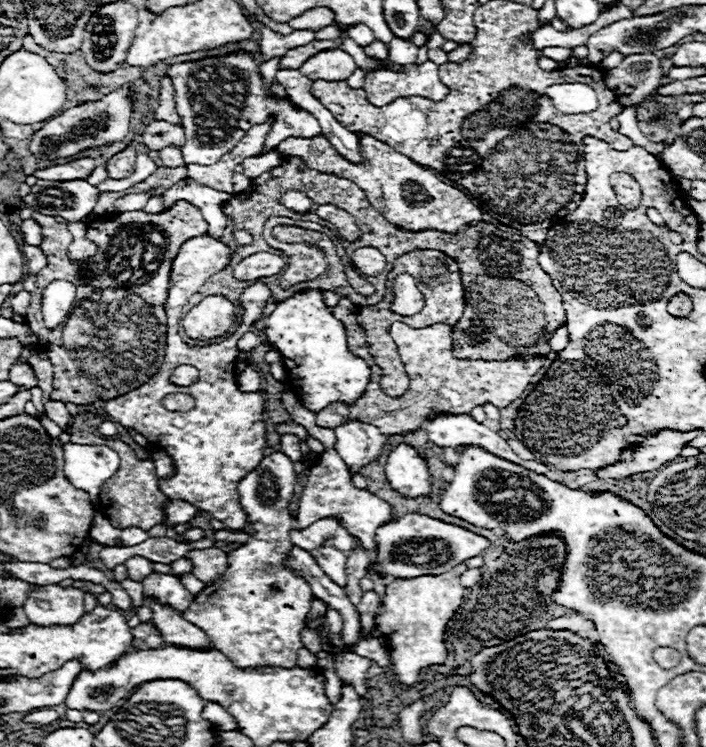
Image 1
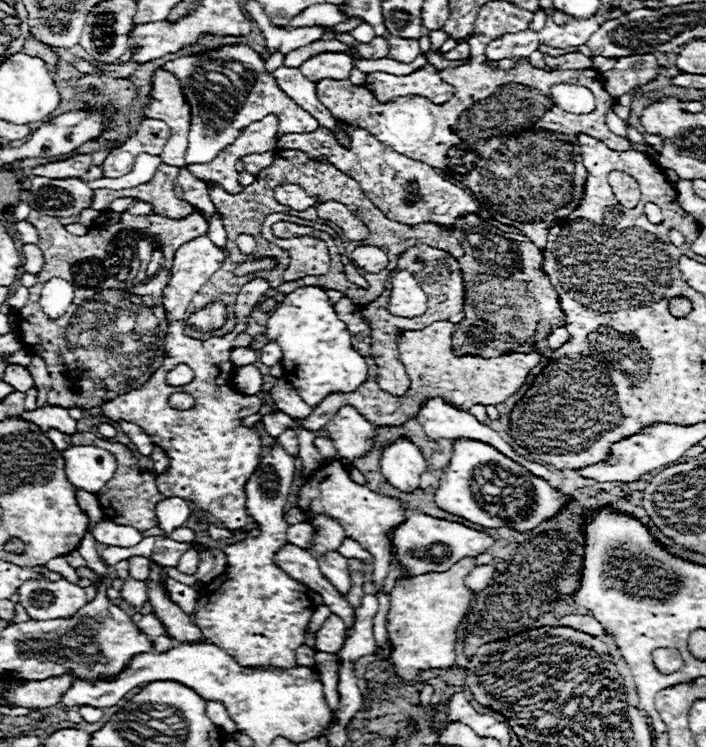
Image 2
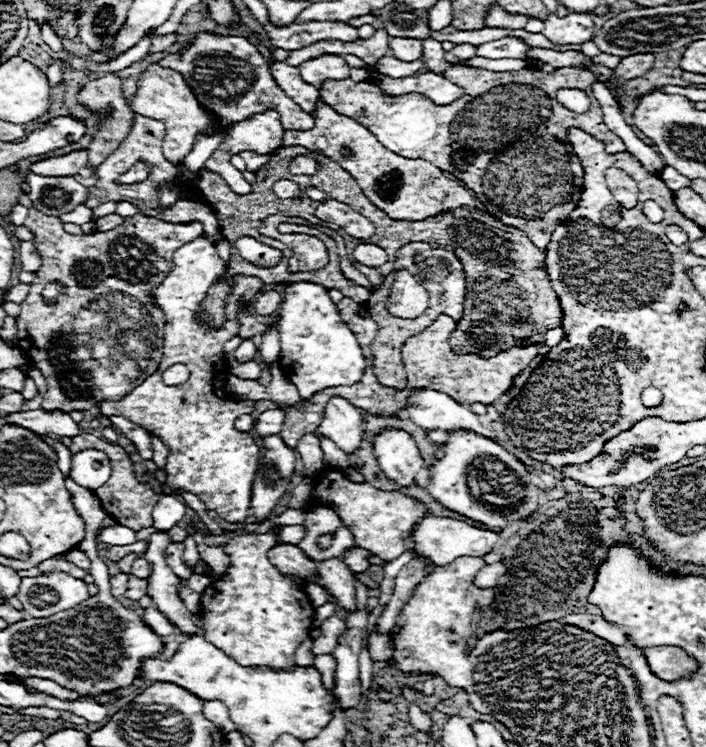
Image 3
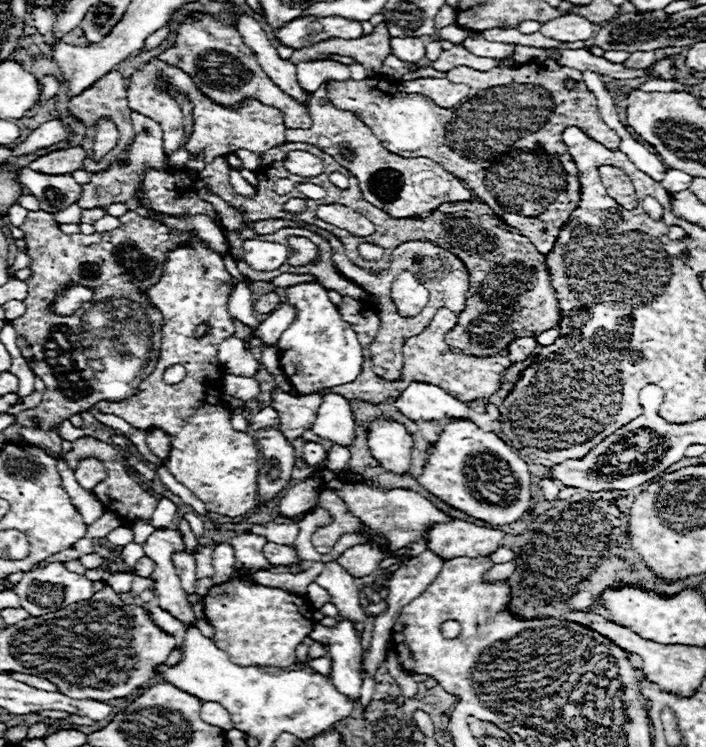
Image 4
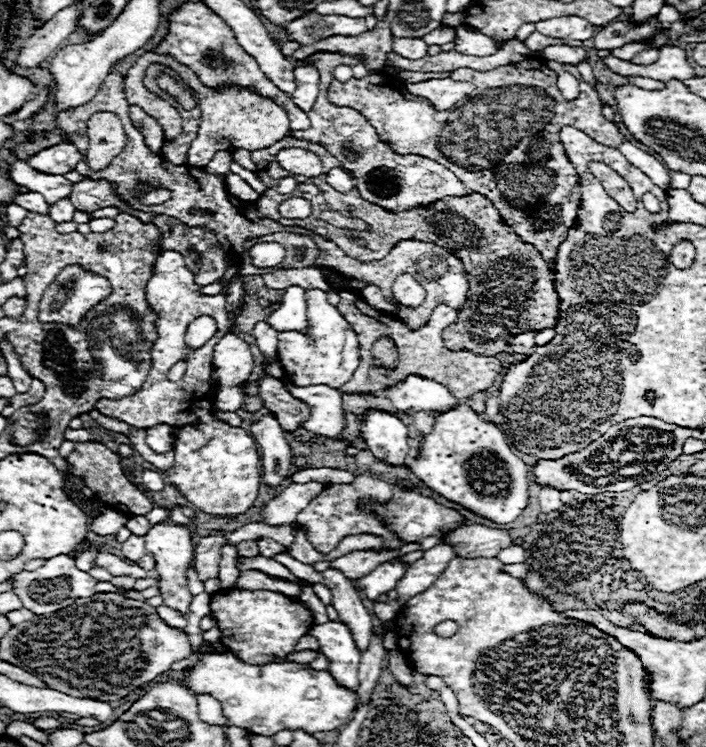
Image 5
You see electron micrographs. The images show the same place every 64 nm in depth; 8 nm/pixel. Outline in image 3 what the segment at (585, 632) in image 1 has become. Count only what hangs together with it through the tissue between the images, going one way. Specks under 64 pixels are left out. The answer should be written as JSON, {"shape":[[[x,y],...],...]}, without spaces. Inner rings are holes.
{"shape":[[[580,612],[580,614],[568,614],[560,620],[562,624],[574,624],[578,628],[584,628],[616,646],[626,646],[626,632],[610,622],[606,622],[602,616],[594,616],[594,614],[586,614],[586,612]]]}

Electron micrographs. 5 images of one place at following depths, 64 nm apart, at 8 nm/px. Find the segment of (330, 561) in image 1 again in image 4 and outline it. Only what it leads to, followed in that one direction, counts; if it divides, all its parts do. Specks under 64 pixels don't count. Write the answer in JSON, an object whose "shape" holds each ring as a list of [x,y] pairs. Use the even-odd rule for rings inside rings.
{"shape":[[[326,562],[324,570],[316,576],[314,582],[330,592],[332,604],[338,608],[340,616],[354,622],[358,638],[362,640],[364,624],[366,624],[368,614],[364,612],[364,608],[360,604],[358,588],[354,584],[354,578],[338,562]]]}

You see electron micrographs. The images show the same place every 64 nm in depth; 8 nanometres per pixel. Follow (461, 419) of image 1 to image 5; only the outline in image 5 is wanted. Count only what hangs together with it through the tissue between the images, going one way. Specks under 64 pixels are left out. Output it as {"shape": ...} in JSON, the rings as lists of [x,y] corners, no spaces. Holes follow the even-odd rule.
{"shape":[[[416,374],[406,376],[402,382],[394,386],[388,386],[386,390],[382,390],[382,396],[392,400],[392,404],[398,410],[416,408],[428,412],[428,410],[446,410],[458,404],[458,400],[446,386]]]}

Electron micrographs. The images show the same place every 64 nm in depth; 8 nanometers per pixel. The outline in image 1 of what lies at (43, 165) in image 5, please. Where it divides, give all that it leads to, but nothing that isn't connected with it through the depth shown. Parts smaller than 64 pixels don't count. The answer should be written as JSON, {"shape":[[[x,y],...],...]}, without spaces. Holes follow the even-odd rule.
{"shape":[[[82,158],[82,160],[74,160],[68,164],[58,164],[58,166],[50,166],[50,168],[42,168],[36,170],[32,176],[42,178],[42,180],[86,180],[90,176],[90,172],[94,170],[96,160],[94,158]]]}

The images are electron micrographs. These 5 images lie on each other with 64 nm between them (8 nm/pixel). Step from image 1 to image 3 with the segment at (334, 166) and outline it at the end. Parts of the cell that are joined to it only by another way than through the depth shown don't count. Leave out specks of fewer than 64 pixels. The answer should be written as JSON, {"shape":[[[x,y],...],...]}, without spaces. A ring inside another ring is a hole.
{"shape":[[[318,98],[312,114],[316,116],[314,130],[286,130],[284,146],[302,144],[314,152],[322,152],[324,156],[330,156],[334,162],[338,162],[342,168],[346,168],[346,172],[350,172],[356,178],[364,196],[372,204],[382,208],[390,218],[424,220],[440,212],[446,212],[450,208],[474,206],[476,196],[472,190],[466,188],[464,182],[450,178],[444,170],[440,170],[428,160],[422,158],[410,160],[390,152],[374,138],[374,134],[368,128],[358,124],[354,118],[338,114],[322,98]],[[266,110],[262,114],[254,114],[254,116],[250,116],[250,118],[242,120],[242,122],[236,122],[236,124],[232,124],[228,128],[222,144],[212,152],[212,156],[208,158],[208,164],[204,168],[210,168],[210,170],[218,172],[228,182],[232,192],[236,192],[236,194],[250,194],[252,186],[244,178],[240,178],[240,172],[230,164],[230,156],[238,154],[242,150],[268,154],[268,152],[272,152],[272,150],[282,146],[282,138],[284,138],[284,128],[282,128],[282,122],[280,122],[280,114],[276,110]]]}

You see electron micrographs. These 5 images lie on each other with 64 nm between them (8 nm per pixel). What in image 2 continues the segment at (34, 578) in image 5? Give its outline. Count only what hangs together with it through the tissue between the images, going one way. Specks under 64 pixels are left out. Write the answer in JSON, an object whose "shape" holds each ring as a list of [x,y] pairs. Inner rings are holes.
{"shape":[[[60,578],[56,582],[50,580],[26,580],[20,586],[20,604],[26,608],[28,616],[34,620],[48,620],[48,618],[66,618],[72,616],[74,612],[78,612],[78,608],[82,608],[82,604],[86,604],[86,596],[84,596],[84,588],[68,582],[66,578]]]}

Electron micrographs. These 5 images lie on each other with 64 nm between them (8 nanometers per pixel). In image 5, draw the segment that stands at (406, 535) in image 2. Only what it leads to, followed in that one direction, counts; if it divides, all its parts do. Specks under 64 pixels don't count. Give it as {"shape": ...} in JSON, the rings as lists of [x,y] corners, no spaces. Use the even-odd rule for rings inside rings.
{"shape":[[[464,524],[454,528],[444,542],[452,544],[462,558],[494,558],[502,548],[512,546],[514,538],[506,530]]]}

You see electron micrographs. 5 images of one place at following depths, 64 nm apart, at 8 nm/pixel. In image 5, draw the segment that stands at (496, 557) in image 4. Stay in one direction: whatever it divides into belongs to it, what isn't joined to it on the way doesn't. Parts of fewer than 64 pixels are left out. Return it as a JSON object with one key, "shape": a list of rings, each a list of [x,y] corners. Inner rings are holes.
{"shape":[[[513,545],[502,549],[498,553],[497,558],[504,564],[515,564],[526,562],[530,558],[530,554],[522,546]]]}

